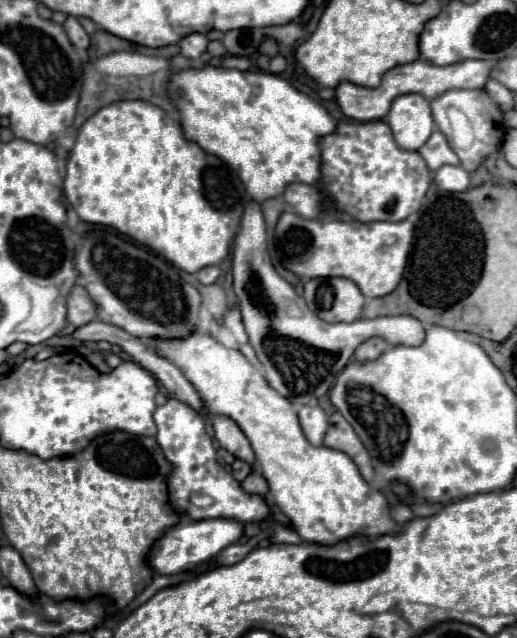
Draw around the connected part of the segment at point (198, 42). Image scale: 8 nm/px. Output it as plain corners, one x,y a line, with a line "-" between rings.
190,34
190,36
182,38
178,46
180,46
180,54
182,54
184,58
198,60
198,58
200,58
200,54
206,50
208,40
206,40
206,36
204,36
204,34

